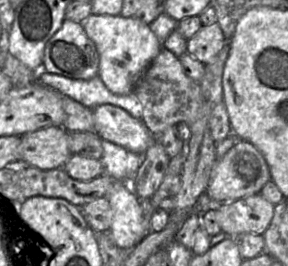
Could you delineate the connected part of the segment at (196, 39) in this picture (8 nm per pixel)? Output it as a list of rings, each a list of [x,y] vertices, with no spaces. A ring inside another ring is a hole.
[[[213,23],[202,26],[200,30],[187,41],[187,53],[204,65],[209,64],[226,45],[220,26]]]

